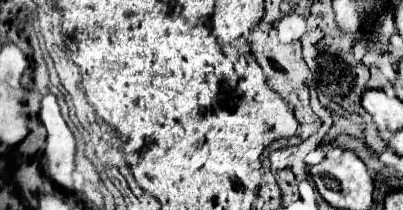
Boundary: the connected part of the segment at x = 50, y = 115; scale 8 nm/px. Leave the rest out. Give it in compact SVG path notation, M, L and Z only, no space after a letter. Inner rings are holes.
M43 95L39 121L47 129L45 141L45 159L47 159L47 175L65 191L75 191L73 169L75 169L75 137L67 127L59 103L55 95Z

